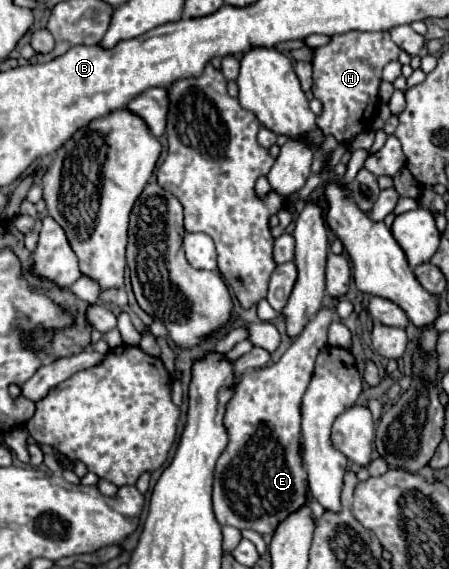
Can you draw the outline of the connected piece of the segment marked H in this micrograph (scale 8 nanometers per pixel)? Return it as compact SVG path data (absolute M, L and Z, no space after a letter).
M346 32L332 36L332 42L314 50L314 98L322 102L322 114L316 124L324 136L334 136L340 144L368 130L378 104L382 68L396 60L400 48L392 44L388 32Z

